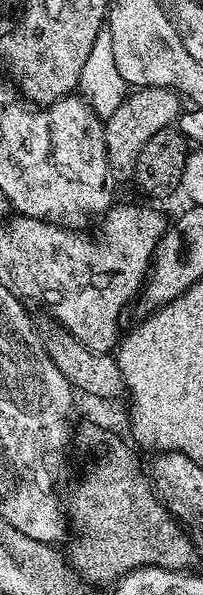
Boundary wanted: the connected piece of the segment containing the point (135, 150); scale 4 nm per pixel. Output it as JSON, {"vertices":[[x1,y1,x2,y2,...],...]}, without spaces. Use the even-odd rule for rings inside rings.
{"vertices":[[142,88,133,91,124,103,116,108,114,114,105,119,104,126,107,130,107,148,110,156,110,166,113,177,118,181,129,181,136,166,136,159,139,158,149,138,160,130,171,127,182,110,179,95,168,88]]}

